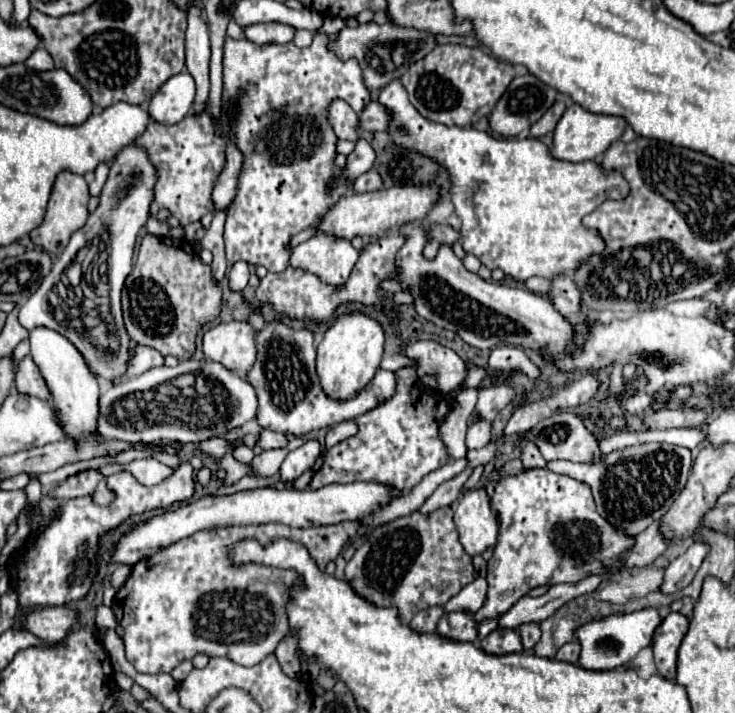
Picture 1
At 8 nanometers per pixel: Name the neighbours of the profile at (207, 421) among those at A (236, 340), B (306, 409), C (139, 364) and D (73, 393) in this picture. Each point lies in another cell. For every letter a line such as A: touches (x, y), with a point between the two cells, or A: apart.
A: touches (225, 367)
B: touches (255, 396)
C: touches (144, 372)
D: touches (98, 416)

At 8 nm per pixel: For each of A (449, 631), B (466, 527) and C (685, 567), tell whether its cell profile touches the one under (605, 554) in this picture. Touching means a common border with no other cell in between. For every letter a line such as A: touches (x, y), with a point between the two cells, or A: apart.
A: touches (472, 620)
B: touches (495, 521)
C: apart

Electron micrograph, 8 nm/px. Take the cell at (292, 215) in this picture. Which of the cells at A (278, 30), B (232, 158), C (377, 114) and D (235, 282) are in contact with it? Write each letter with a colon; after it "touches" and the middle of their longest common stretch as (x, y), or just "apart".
A: touches (267, 43)
B: touches (240, 172)
C: touches (364, 106)
D: touches (240, 260)

